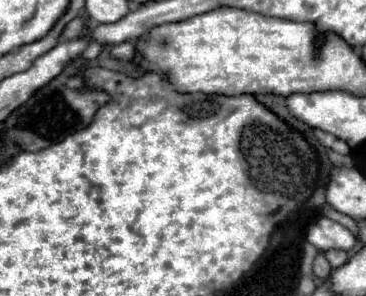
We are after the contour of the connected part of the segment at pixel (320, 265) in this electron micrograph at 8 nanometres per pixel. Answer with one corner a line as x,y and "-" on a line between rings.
319,251
317,257
315,257
315,261
313,261
313,273
315,273
319,279
327,279
327,277
329,277
329,271
331,271
331,265
327,263
325,253

